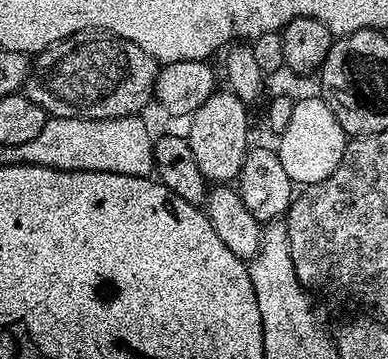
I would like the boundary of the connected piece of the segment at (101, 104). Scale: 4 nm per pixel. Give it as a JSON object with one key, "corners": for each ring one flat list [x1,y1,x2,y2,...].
{"corners":[[82,29,34,54,22,92,51,117,134,117,155,95,157,62,137,43,106,29]]}

